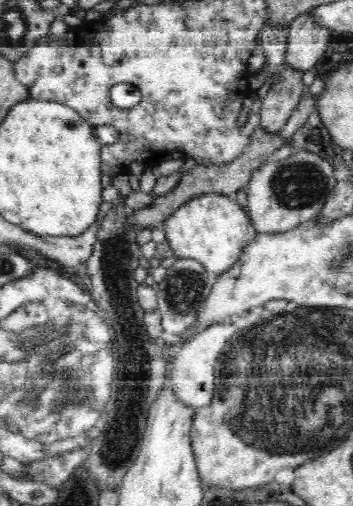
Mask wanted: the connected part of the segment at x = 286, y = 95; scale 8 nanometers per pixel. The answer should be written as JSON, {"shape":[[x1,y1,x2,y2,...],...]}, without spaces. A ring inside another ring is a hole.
{"shape":[[288,64,278,68,272,88,269,92,262,93,260,128,269,134,277,134,287,124,307,88,301,79,303,74,304,71,295,70]]}

